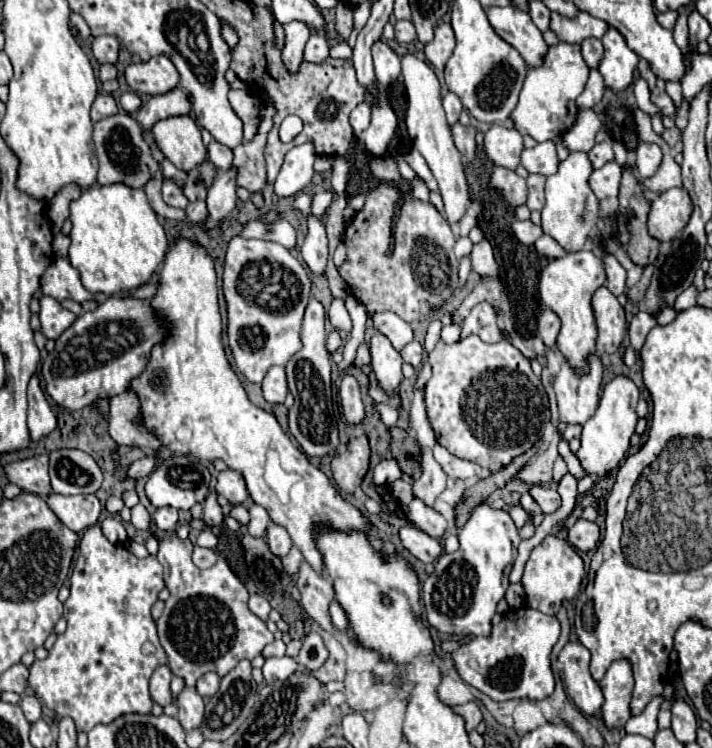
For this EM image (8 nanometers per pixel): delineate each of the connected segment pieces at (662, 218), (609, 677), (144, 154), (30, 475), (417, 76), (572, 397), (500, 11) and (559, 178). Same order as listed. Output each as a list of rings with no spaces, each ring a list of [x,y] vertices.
[[[672,187],[652,201],[648,231],[658,241],[672,241],[690,221],[692,201],[686,189]]]
[[[618,659],[610,665],[604,679],[600,681],[604,703],[600,717],[608,729],[622,729],[630,719],[630,701],[634,691],[634,673],[628,659]]]
[[[120,111],[112,117],[106,117],[98,123],[94,123],[94,145],[96,145],[98,163],[100,163],[100,171],[98,171],[100,185],[124,183],[132,189],[142,189],[142,187],[146,187],[146,183],[150,179],[154,179],[154,175],[160,167],[152,157],[152,149],[144,139],[142,127],[126,111]]]
[[[38,455],[24,461],[14,461],[6,465],[6,475],[10,483],[18,485],[22,491],[48,497],[52,493],[50,489],[50,477],[48,477],[48,455]]]
[[[410,53],[400,55],[400,63],[402,63],[404,87],[406,87],[406,93],[408,93],[408,111],[406,111],[408,135],[414,141],[414,147],[426,159],[434,179],[438,181],[440,195],[444,199],[444,209],[446,209],[446,215],[448,215],[448,223],[454,225],[464,217],[464,213],[470,205],[470,197],[468,197],[468,183],[466,183],[462,161],[460,161],[460,153],[454,145],[452,131],[450,131],[450,125],[448,125],[444,109],[442,109],[440,83],[438,83],[438,77],[436,77],[434,69],[428,67],[424,61],[416,59],[414,55],[410,55]]]
[[[596,353],[588,355],[588,371],[576,373],[576,369],[564,359],[562,369],[554,379],[554,391],[558,401],[560,419],[564,423],[584,425],[596,411],[602,387],[602,361]]]
[[[508,5],[488,7],[486,15],[494,31],[524,57],[528,67],[542,61],[542,53],[546,53],[548,45],[544,43],[540,29],[532,23],[528,13],[520,11],[516,5]]]
[[[570,151],[568,159],[560,161],[558,173],[546,179],[546,205],[542,209],[542,231],[554,237],[568,253],[584,249],[588,235],[594,233],[600,221],[600,211],[598,211],[600,201],[590,189],[588,183],[590,175],[592,175],[592,163],[588,159],[588,153]]]

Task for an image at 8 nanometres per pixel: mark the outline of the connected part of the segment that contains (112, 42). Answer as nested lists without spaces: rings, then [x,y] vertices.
[[[100,35],[92,41],[92,51],[98,63],[116,63],[118,59],[118,39],[112,35]]]

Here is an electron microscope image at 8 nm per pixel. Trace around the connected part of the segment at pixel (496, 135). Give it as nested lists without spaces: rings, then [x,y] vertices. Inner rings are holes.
[[[492,125],[484,135],[484,151],[494,165],[516,169],[522,153],[522,135],[504,125]]]

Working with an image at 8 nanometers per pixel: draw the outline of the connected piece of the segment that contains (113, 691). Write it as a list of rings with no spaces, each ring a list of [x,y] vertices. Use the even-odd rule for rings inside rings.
[[[100,525],[88,527],[78,543],[78,559],[69,578],[70,595],[64,603],[68,629],[56,639],[48,657],[30,667],[30,687],[36,697],[56,715],[72,717],[78,731],[90,731],[94,725],[110,723],[126,713],[150,713],[152,699],[148,695],[148,681],[154,669],[166,663],[166,653],[158,641],[156,625],[150,615],[158,591],[162,589],[162,565],[158,565],[154,555],[138,559],[124,545],[110,543]],[[146,643],[152,645],[150,655],[144,651]]]

